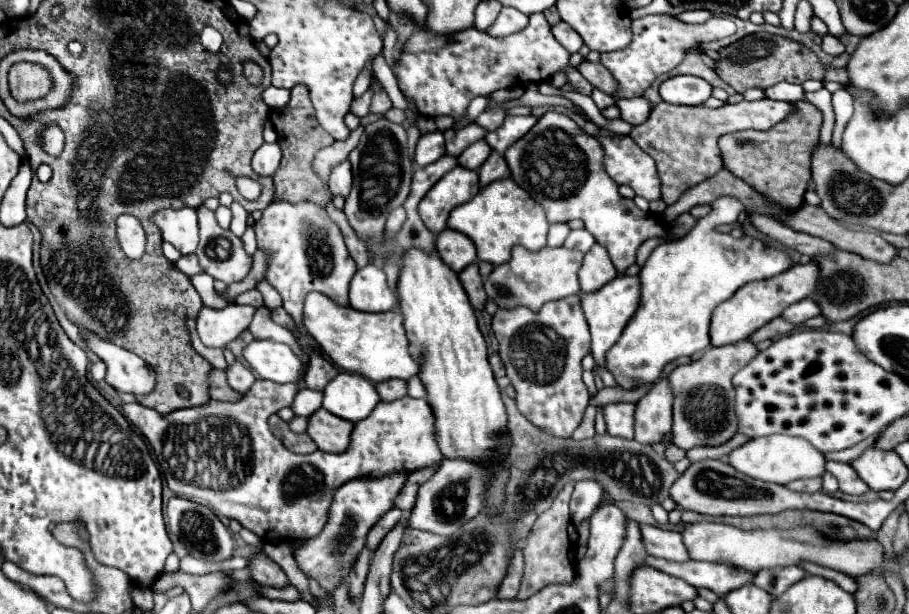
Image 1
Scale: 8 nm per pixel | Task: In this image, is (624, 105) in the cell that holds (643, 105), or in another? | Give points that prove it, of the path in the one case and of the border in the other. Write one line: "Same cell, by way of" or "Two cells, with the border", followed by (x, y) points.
Same cell, by way of (633, 106)

